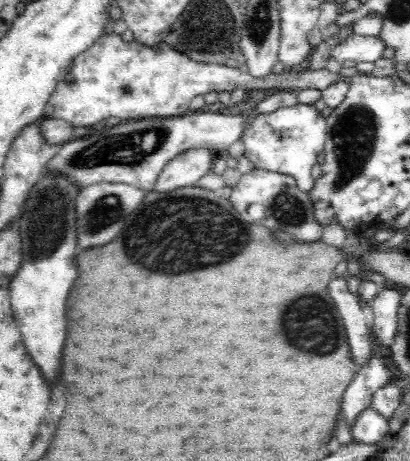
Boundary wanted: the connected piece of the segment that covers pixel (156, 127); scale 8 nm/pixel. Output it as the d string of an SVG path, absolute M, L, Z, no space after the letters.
M191 111L184 116L172 118L149 118L122 121L116 126L107 127L99 134L60 145L56 156L44 170L64 172L76 178L80 186L88 187L94 183L127 183L148 193L152 191L159 173L168 161L181 155L186 149L207 146L218 154L225 154L232 143L236 143L243 131L250 125L251 116L226 116L221 113Z

